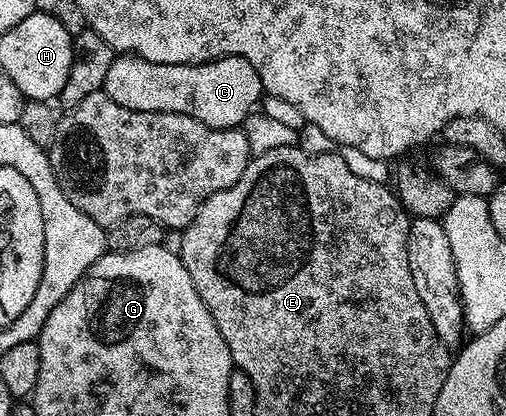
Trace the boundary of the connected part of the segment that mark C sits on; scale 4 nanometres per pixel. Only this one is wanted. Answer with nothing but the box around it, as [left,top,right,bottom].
[102,54,265,128]

